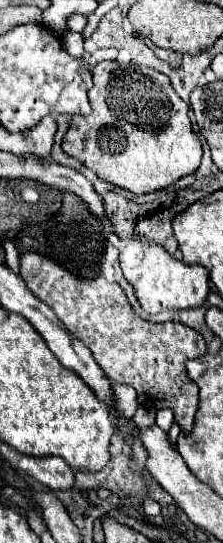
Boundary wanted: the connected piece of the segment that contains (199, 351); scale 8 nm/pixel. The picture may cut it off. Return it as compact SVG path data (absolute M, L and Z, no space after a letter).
M28 252L20 258L20 270L26 286L44 302L48 304L56 318L68 328L70 334L74 334L84 346L92 352L98 366L104 370L104 374L118 384L130 384L138 392L138 402L148 408L170 408L176 414L176 420L184 432L192 430L196 406L198 406L198 386L194 380L190 380L186 372L186 362L190 358L198 358L206 352L206 342L200 332L180 324L180 322L164 322L164 324L152 324L142 320L134 314L132 306L128 304L128 298L124 290L116 282L106 282L104 276L98 276L96 280L80 280L66 272L62 266L52 262L50 258L42 254Z

